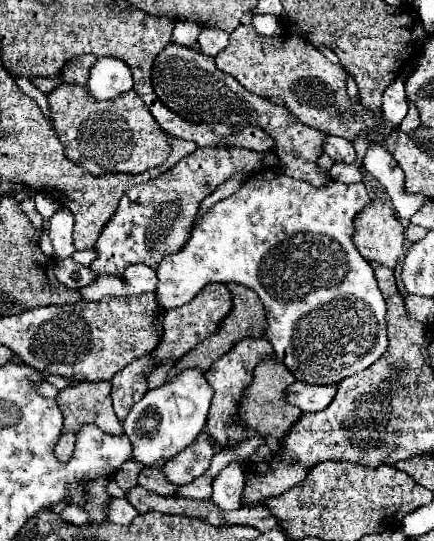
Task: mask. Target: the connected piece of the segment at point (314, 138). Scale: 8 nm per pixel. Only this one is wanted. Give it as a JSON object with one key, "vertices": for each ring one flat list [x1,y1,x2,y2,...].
{"vertices":[[168,43,162,53,154,61,152,71,152,87,156,97,176,115,190,123,226,123,226,125,256,125,264,129,274,139,272,151,280,159,280,169,292,179,300,179,310,183,312,187,324,187,332,181,326,171,320,171,318,157,322,145,322,131,310,129,284,107,274,105,270,99,254,95,244,89,232,75,222,73,214,65,214,57,204,55,202,51,182,47,176,43]]}

